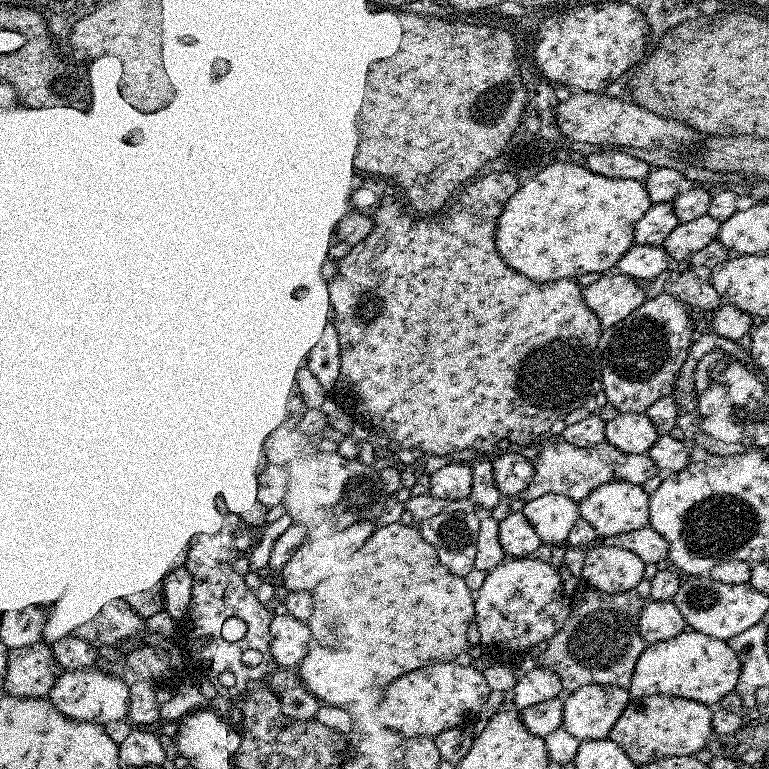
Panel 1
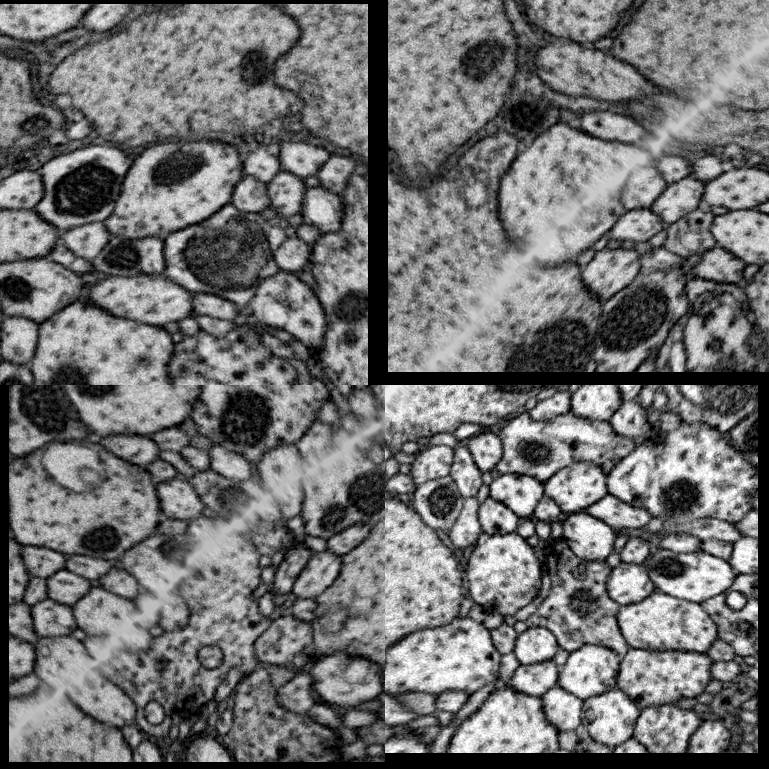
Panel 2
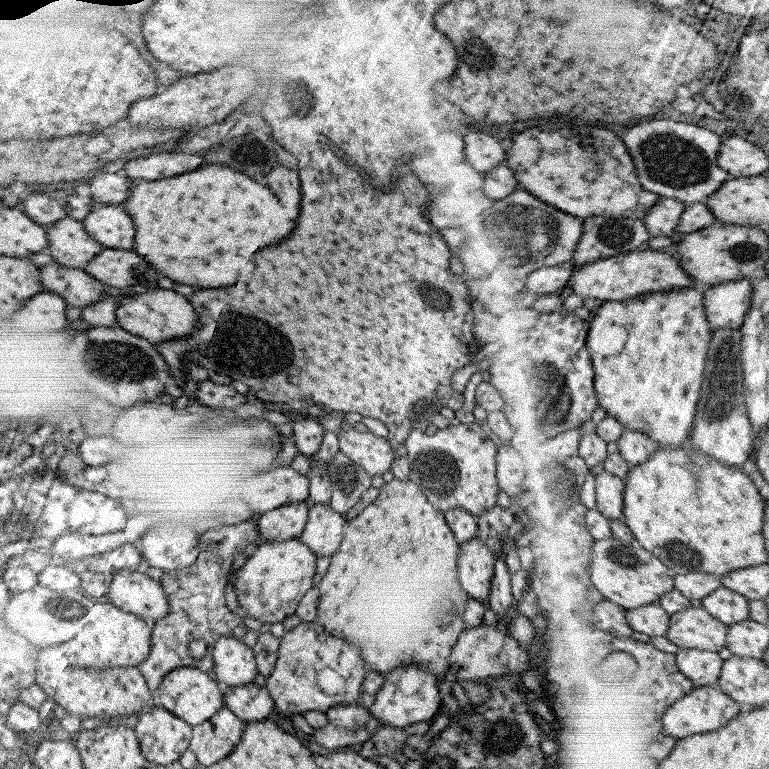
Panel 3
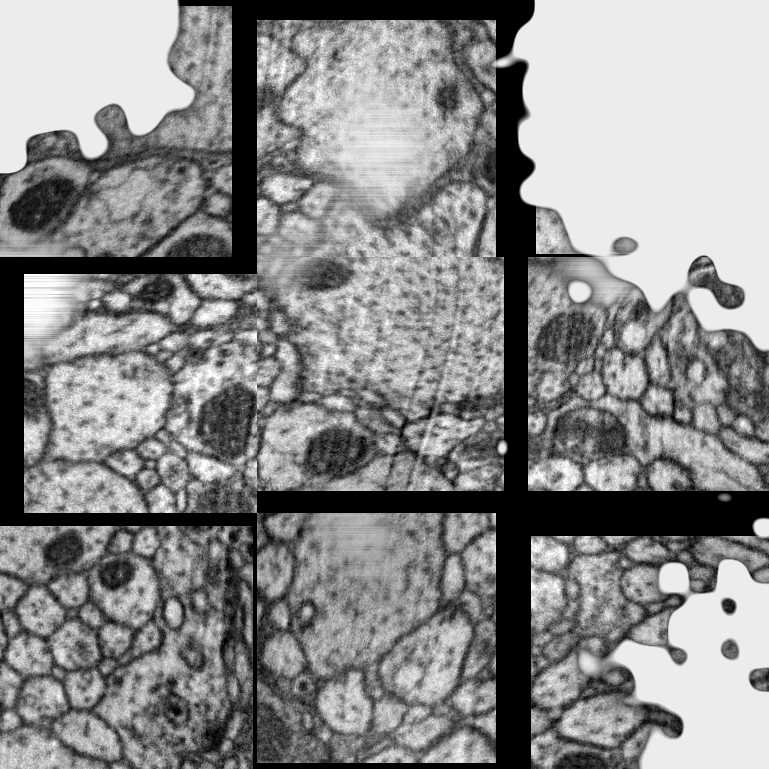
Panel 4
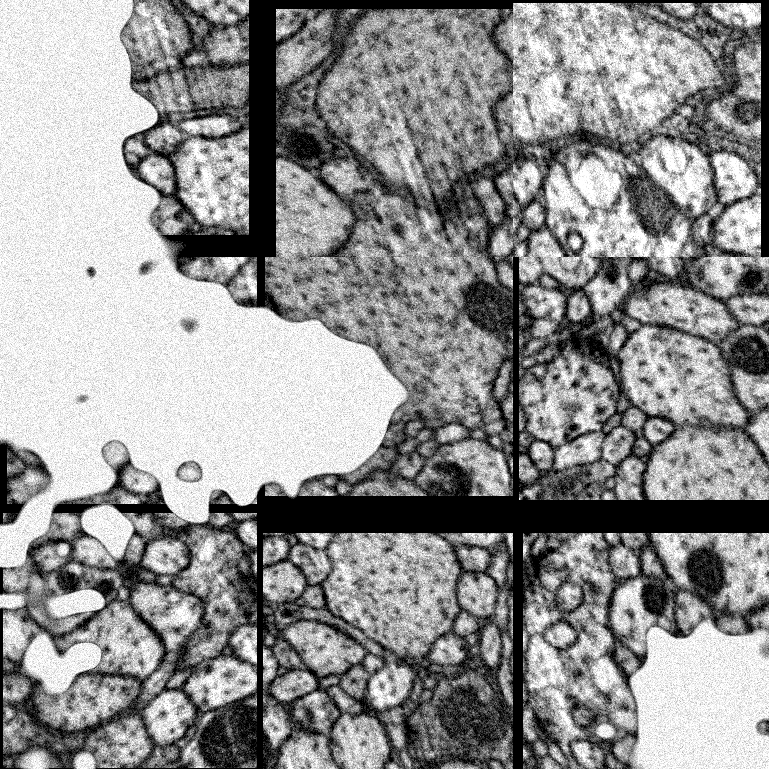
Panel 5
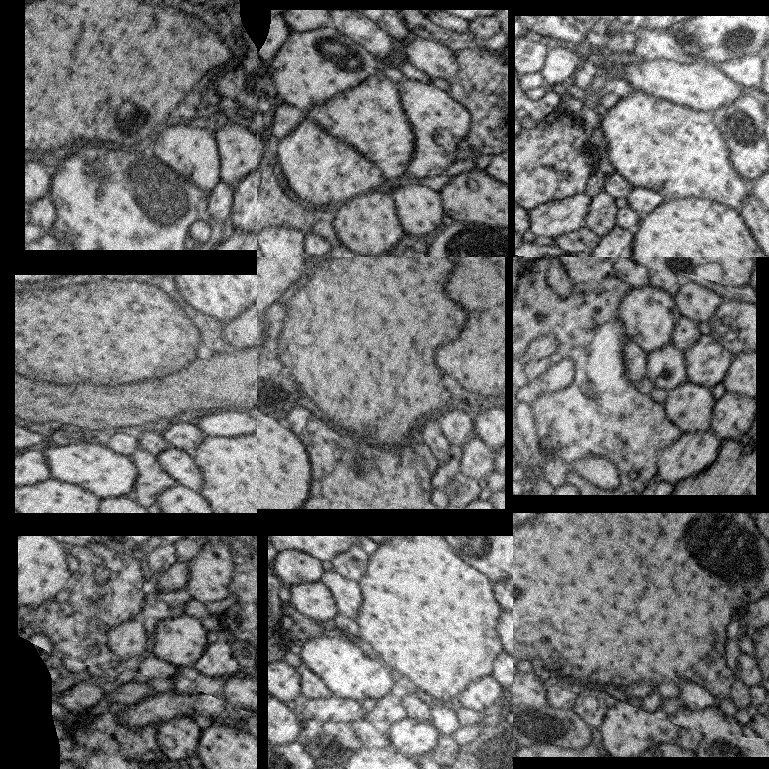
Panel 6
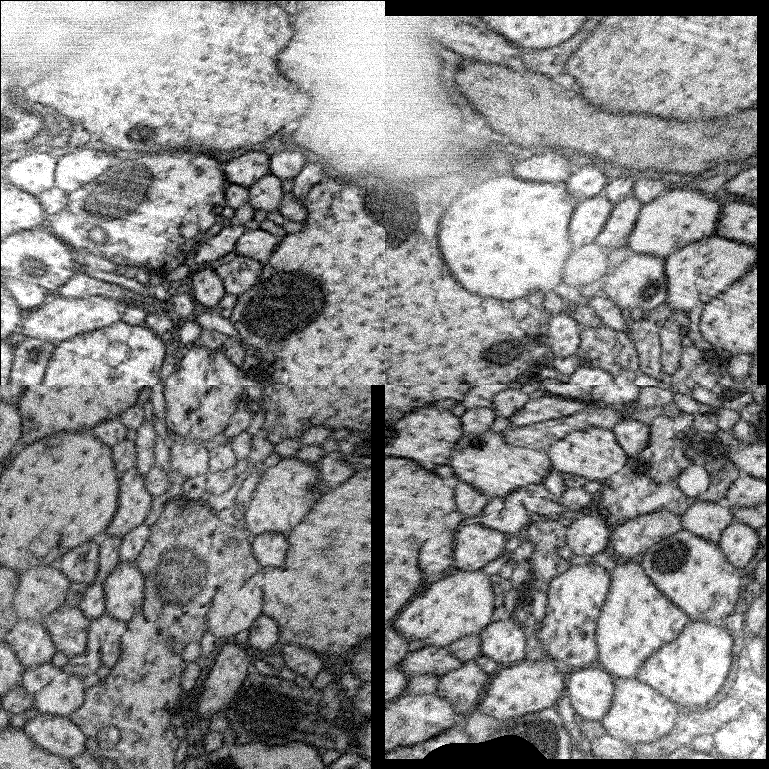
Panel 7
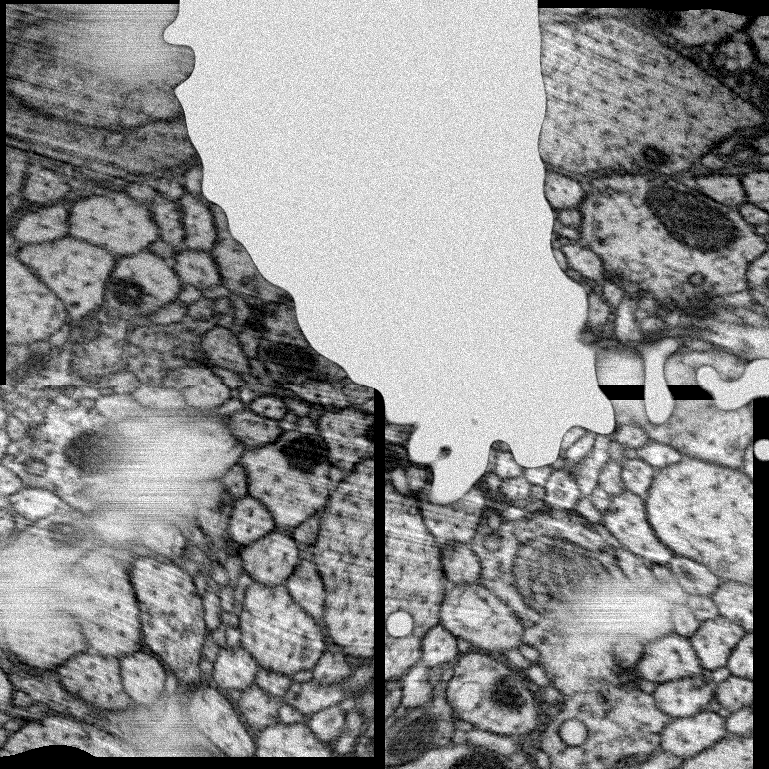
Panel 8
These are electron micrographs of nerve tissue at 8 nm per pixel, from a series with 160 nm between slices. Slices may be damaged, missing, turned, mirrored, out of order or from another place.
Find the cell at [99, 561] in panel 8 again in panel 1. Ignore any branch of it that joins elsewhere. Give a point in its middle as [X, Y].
[692, 666]

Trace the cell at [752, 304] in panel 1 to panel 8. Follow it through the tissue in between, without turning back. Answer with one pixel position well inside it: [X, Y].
[78, 271]

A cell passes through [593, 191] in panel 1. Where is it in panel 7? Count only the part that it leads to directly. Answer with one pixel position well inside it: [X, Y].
[504, 241]

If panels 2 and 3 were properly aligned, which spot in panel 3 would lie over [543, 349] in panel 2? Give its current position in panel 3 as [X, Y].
[238, 331]

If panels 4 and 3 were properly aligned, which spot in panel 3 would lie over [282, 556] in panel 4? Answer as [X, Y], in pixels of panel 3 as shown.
[474, 565]

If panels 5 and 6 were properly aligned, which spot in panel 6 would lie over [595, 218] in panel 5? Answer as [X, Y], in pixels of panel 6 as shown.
[98, 213]

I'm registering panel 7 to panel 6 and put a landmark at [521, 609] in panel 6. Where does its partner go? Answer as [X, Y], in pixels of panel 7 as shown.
[497, 366]

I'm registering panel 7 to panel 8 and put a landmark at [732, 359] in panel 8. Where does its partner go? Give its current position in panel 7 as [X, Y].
[84, 334]

